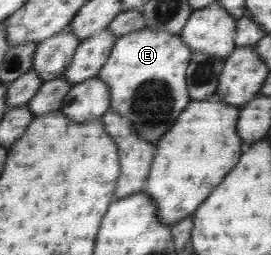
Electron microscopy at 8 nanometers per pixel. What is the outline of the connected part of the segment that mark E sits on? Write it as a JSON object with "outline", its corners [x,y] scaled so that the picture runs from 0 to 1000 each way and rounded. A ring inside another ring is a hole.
{"outline":[[[528,106],[443,141],[362,282],[365,314],[402,345],[406,424],[469,463],[498,525],[557,569],[576,569],[697,408],[686,275],[705,224],[664,133]]]}

